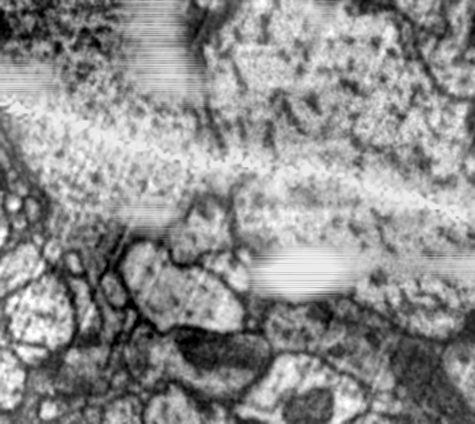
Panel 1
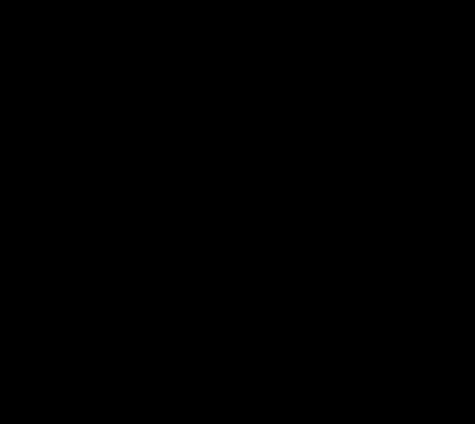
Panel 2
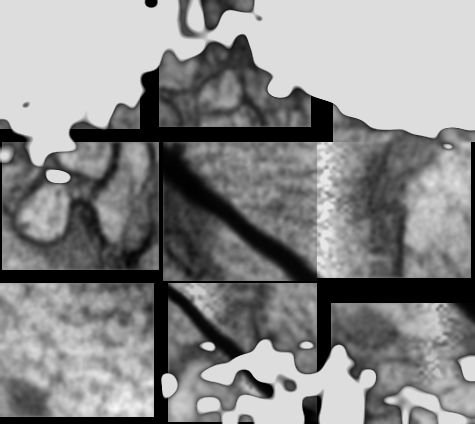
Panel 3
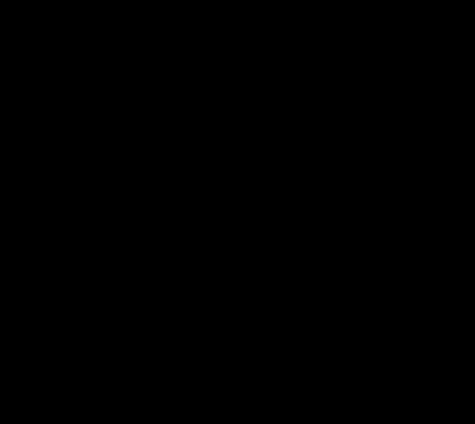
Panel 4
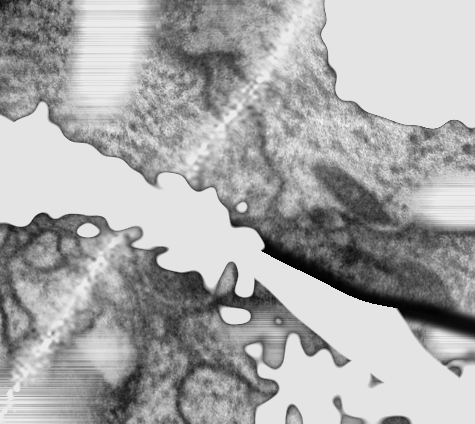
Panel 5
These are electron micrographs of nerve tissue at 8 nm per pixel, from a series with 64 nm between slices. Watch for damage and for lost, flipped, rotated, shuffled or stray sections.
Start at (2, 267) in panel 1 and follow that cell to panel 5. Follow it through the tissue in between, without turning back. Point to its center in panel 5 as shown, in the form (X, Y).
(42, 253)

